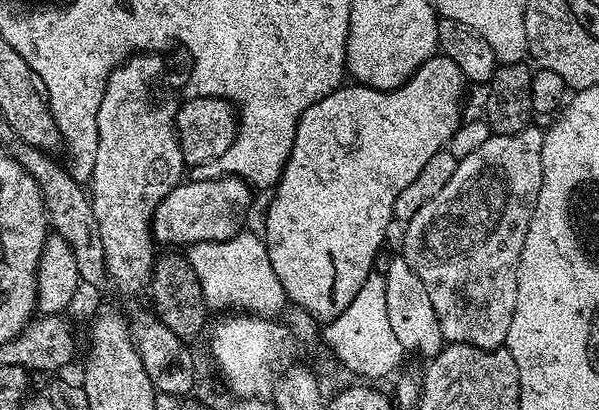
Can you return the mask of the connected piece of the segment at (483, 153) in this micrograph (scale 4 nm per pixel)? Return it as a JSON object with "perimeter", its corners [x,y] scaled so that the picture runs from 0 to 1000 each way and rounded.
{"perimeter":[[[886,302],[876,307],[868,322],[860,327],[826,327],[820,324],[815,341],[808,341],[808,351],[801,351],[801,361],[795,361],[795,371],[788,371],[781,380],[765,388],[765,407],[761,420],[755,420],[755,439],[748,439],[748,449],[741,449],[741,459],[735,459],[735,468],[721,488],[715,488],[705,505],[696,512],[693,522],[684,532],[683,541],[676,544],[674,559],[678,561],[671,571],[671,610],[668,610],[669,627],[676,629],[681,654],[688,654],[688,663],[694,663],[694,673],[701,673],[703,688],[708,693],[710,707],[715,712],[715,732],[721,732],[721,751],[728,751],[728,771],[735,780],[735,810],[740,827],[746,837],[753,834],[778,834],[783,844],[793,844],[803,854],[828,854],[843,846],[845,822],[848,820],[848,800],[855,800],[855,761],[861,751],[861,683],[865,680],[865,646],[868,644],[868,615],[875,605],[875,576],[881,576],[881,546],[888,537],[888,517],[895,507],[895,488],[898,485],[898,471],[902,468],[902,449],[905,446],[905,402],[902,400],[902,380],[905,378],[905,363],[908,361],[908,317],[907,310],[898,310],[896,302]]]}

